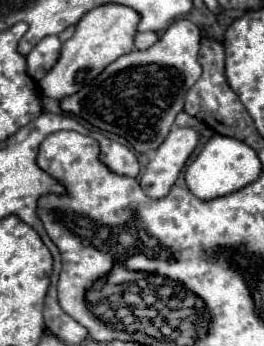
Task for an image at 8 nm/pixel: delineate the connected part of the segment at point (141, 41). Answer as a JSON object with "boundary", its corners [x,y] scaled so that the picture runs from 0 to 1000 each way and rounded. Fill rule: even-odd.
{"boundary":[[[549,90],[549,95],[519,95],[511,101],[511,142],[557,142],[595,118],[595,101],[580,90]]]}

